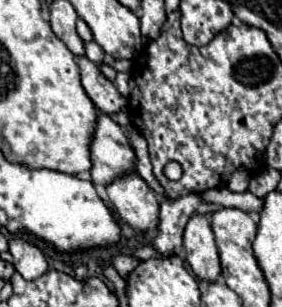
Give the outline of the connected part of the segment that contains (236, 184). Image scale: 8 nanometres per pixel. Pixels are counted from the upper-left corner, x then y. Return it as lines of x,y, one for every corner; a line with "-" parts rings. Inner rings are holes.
240,166
240,168
232,174
232,178
228,180
228,188
230,188
232,192
246,192
246,190
248,190
248,180
250,180
250,172
248,172
244,166

